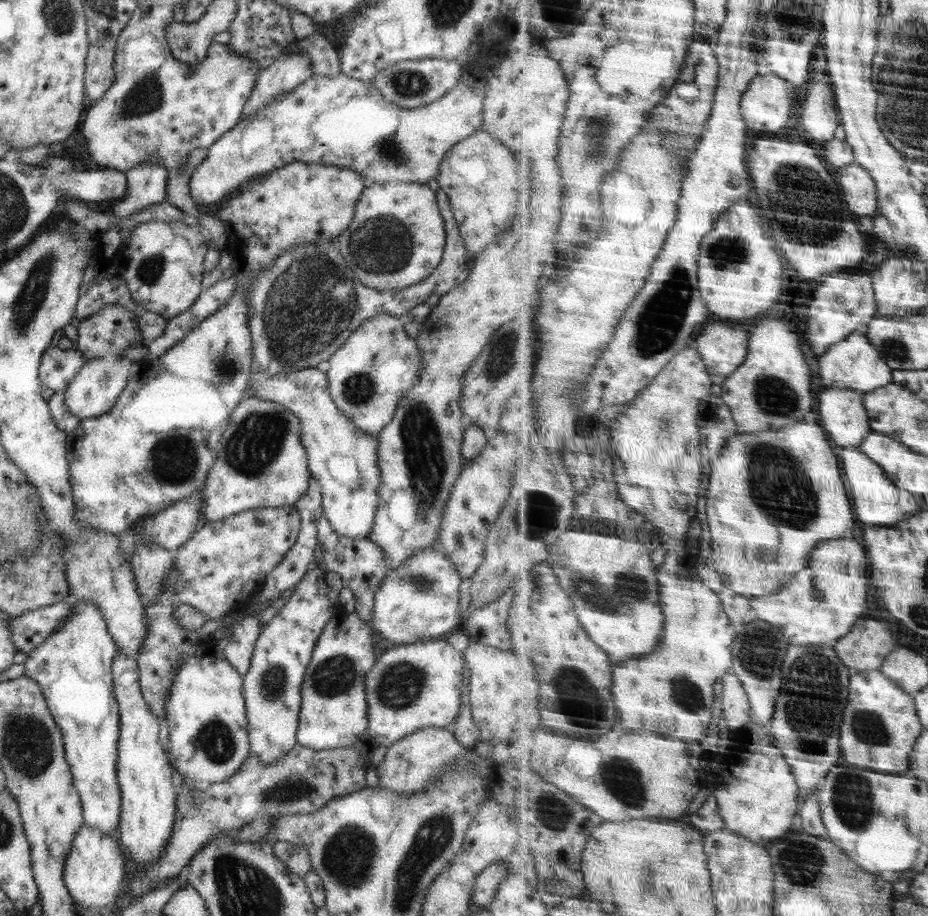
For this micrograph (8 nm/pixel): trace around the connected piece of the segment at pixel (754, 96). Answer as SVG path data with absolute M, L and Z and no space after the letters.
M767 70L746 91L743 115L753 138L756 138L756 132L770 134L788 126L792 112L788 84L788 80Z

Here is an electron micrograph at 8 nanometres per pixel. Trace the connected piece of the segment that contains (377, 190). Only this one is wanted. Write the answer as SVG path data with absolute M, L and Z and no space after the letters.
M369 182L355 206L352 222L340 233L335 244L346 266L370 289L401 290L420 283L441 263L445 249L444 219L439 213L435 191L426 183Z

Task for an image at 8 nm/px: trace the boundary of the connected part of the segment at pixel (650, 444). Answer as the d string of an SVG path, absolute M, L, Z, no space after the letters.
M688 347L679 352L663 374L645 388L629 406L619 414L612 428L609 453L615 460L620 496L628 506L648 518L648 522L663 529L678 540L688 538L688 531L698 518L700 490L702 490L703 436L700 432L702 401L712 394L715 382L698 348Z

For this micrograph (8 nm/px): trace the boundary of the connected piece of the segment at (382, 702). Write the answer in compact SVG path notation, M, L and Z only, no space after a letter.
M441 638L430 642L424 640L424 644L398 645L381 654L365 676L364 687L368 703L367 731L371 739L378 746L389 747L419 728L442 727L451 730L460 710L463 666L466 666L466 660L462 651L454 649L448 641Z

